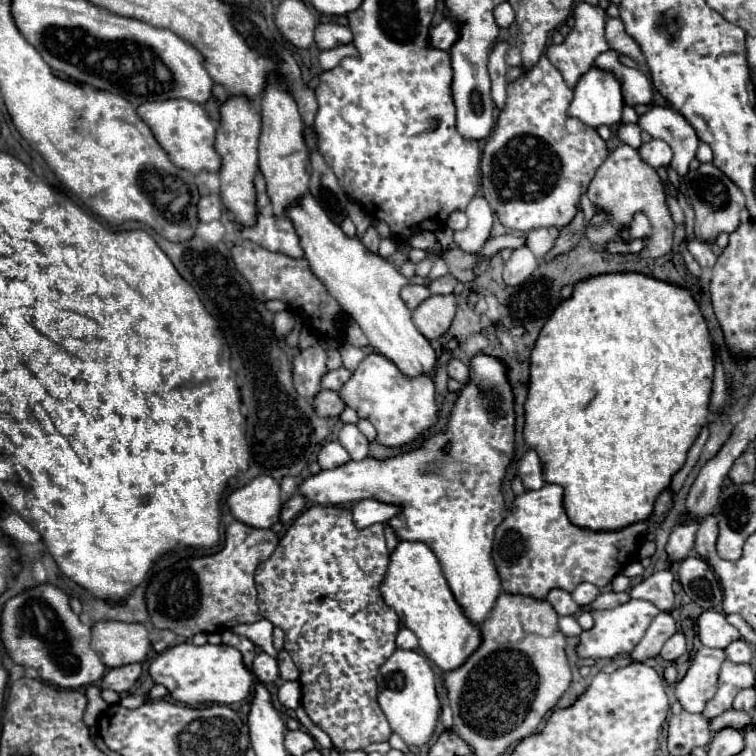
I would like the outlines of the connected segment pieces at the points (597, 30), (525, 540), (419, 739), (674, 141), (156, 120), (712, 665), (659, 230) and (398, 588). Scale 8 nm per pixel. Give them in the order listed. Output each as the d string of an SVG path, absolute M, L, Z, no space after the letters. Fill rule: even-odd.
M579 2L573 10L573 18L575 18L575 26L571 28L571 32L565 36L565 40L561 44L551 44L545 52L545 56L549 58L549 62L563 74L567 86L575 86L577 80L593 66L595 58L601 52L609 50L609 44L605 40L605 20L607 14L601 6L591 6L585 2Z
M545 484L541 490L519 494L505 520L495 530L493 562L501 576L503 590L545 598L551 588L573 592L581 582L591 582L599 588L607 586L613 576L627 566L627 562L637 558L643 536L653 524L665 522L673 502L675 492L667 488L655 500L653 514L647 520L629 524L615 532L593 532L571 524L563 508L563 488L559 484Z
M397 648L391 658L379 668L377 674L379 686L379 706L385 712L391 730L403 738L409 746L421 746L429 742L433 728L439 720L439 698L435 692L435 674L429 666L429 660L415 650Z
M653 106L647 114L639 118L637 124L653 138L659 138L671 146L673 162L669 166L679 176L685 176L689 170L689 162L695 158L699 146L695 128L669 106Z
M185 98L153 100L153 102L143 102L137 108L137 114L151 128L153 136L163 146L163 150L169 154L175 166L185 168L191 174L197 174L201 170L211 170L211 172L219 170L221 158L213 148L215 124L209 120L203 106L197 106L197 102L185 102Z
M701 646L681 682L675 686L675 696L683 710L701 712L717 692L719 668L725 660L725 650Z
M627 144L615 148L607 156L607 160L597 168L597 172L595 172L595 176L587 188L587 196L595 204L597 210L607 210L611 214L611 222L607 222L605 226L587 228L587 240L595 250L603 250L603 242L621 240L617 230L625 228L631 222L633 214L641 210L649 216L651 226L653 226L653 234L647 238L647 248L641 250L641 256L659 258L659 256L665 256L671 252L675 222L671 220L671 214L667 210L665 194L663 194L663 188L659 184L659 174L655 168L647 166L639 158L639 152L635 148L631 148Z
M411 540L397 542L397 548L391 552L389 570L381 584L381 594L385 604L397 612L401 624L417 636L425 656L443 672L459 668L481 644L481 630L465 618L441 572L437 556L427 544Z

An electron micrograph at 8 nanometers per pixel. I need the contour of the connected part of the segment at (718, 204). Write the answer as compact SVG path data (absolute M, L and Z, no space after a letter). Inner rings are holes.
M701 164L695 172L685 176L685 188L695 210L695 236L703 242L715 240L719 232L733 232L739 226L739 212L745 206L745 196L739 186L727 178L717 166Z

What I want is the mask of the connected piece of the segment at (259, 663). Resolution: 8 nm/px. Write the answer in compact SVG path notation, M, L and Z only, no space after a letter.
M259 652L253 660L253 672L257 674L257 678L265 684L277 682L279 680L279 670L277 670L277 660L271 658L265 652Z

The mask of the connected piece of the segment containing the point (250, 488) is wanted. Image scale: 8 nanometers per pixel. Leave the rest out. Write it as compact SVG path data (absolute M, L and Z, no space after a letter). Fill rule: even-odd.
M261 474L243 488L233 490L227 496L227 506L239 522L253 528L271 528L279 520L281 510L279 484Z

